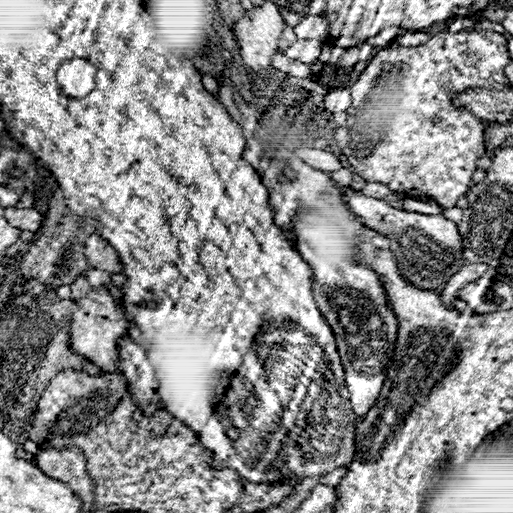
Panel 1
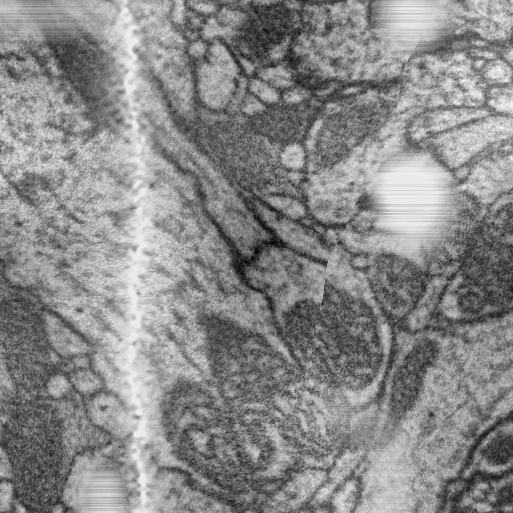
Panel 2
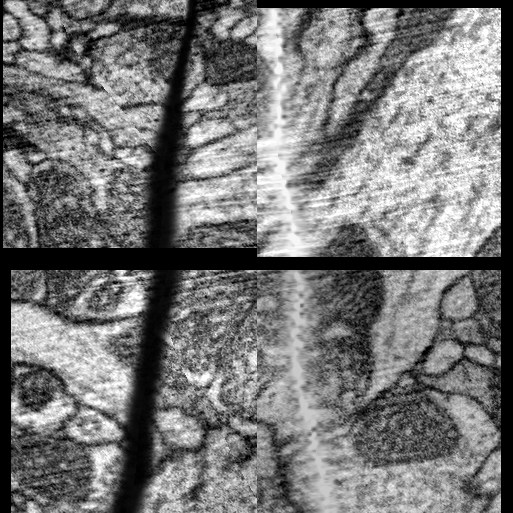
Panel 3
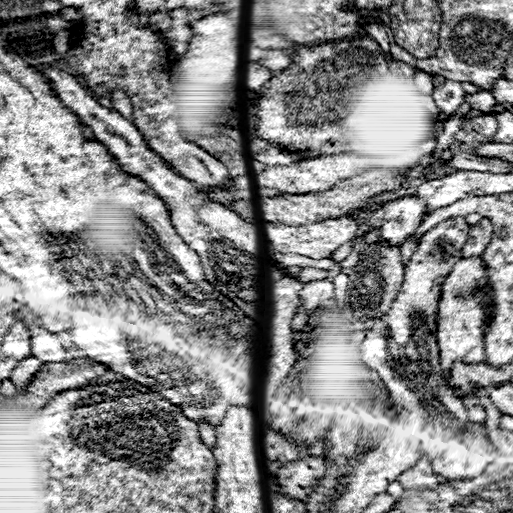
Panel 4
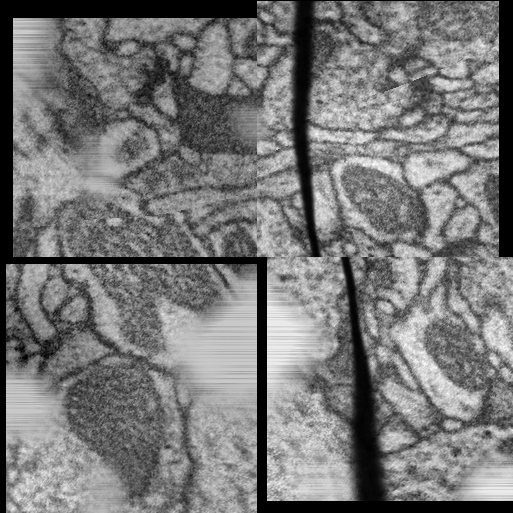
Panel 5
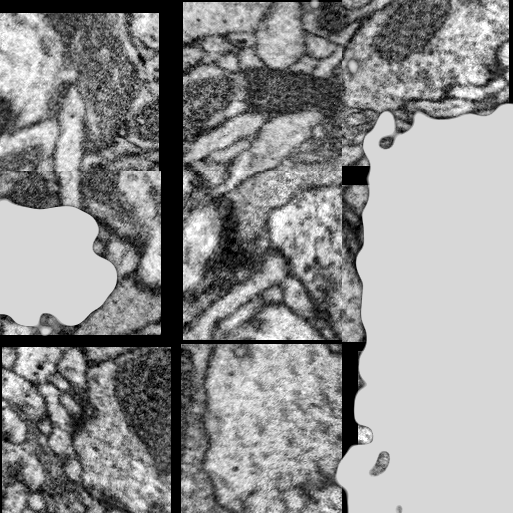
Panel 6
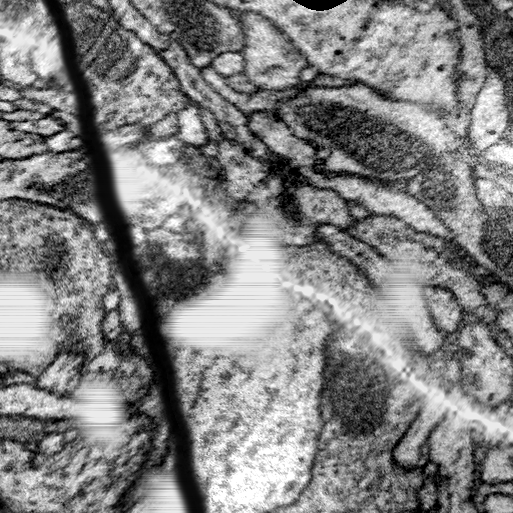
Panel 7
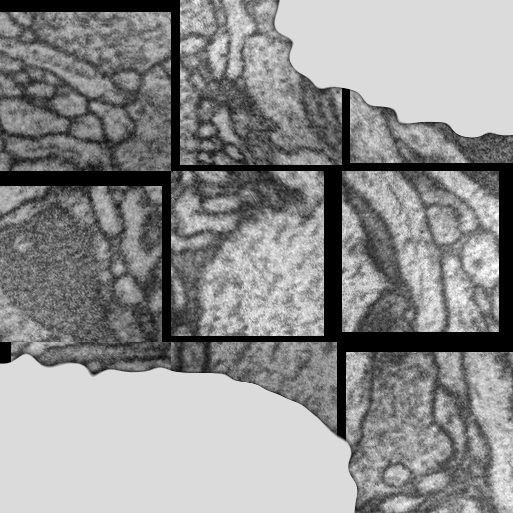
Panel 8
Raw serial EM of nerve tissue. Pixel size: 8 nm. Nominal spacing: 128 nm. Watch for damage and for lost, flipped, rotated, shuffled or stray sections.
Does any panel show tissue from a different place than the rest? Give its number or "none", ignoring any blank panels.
none

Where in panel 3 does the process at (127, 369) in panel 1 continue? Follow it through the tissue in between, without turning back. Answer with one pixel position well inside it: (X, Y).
(442, 355)

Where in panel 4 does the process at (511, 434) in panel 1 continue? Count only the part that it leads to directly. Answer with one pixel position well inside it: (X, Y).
(421, 476)

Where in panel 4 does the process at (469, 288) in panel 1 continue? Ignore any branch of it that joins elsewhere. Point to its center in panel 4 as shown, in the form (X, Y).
(403, 347)

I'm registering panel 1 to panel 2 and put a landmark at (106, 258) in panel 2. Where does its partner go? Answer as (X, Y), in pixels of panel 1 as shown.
(145, 172)

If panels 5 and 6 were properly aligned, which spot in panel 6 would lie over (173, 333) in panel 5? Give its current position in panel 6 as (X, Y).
(213, 323)

